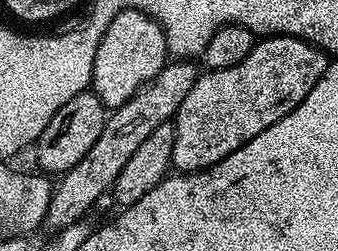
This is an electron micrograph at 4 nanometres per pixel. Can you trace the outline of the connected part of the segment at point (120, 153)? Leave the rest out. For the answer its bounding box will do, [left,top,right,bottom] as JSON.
[45,60,199,231]

